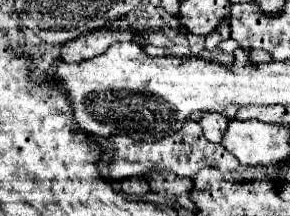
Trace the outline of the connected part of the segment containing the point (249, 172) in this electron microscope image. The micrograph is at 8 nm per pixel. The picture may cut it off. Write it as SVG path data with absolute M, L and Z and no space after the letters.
M185 121L181 131L155 143L135 141L133 137L127 137L127 135L109 137L109 141L113 143L113 161L109 163L109 169L113 171L115 181L121 181L127 175L131 177L131 175L141 175L149 171L169 171L179 177L193 177L193 173L201 171L207 165L217 165L221 173L225 175L225 179L233 179L233 181L249 181L257 177L257 167L239 165L235 157L225 151L225 147L213 145L211 141L207 141L201 133L201 127L195 121Z

